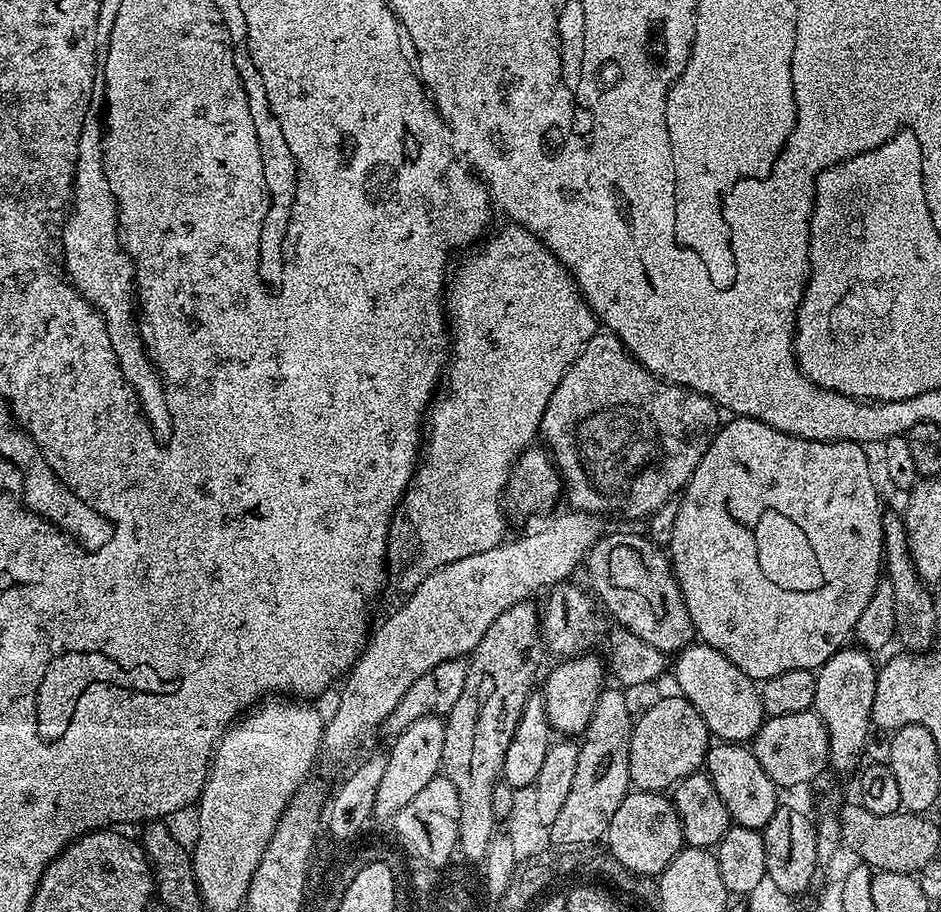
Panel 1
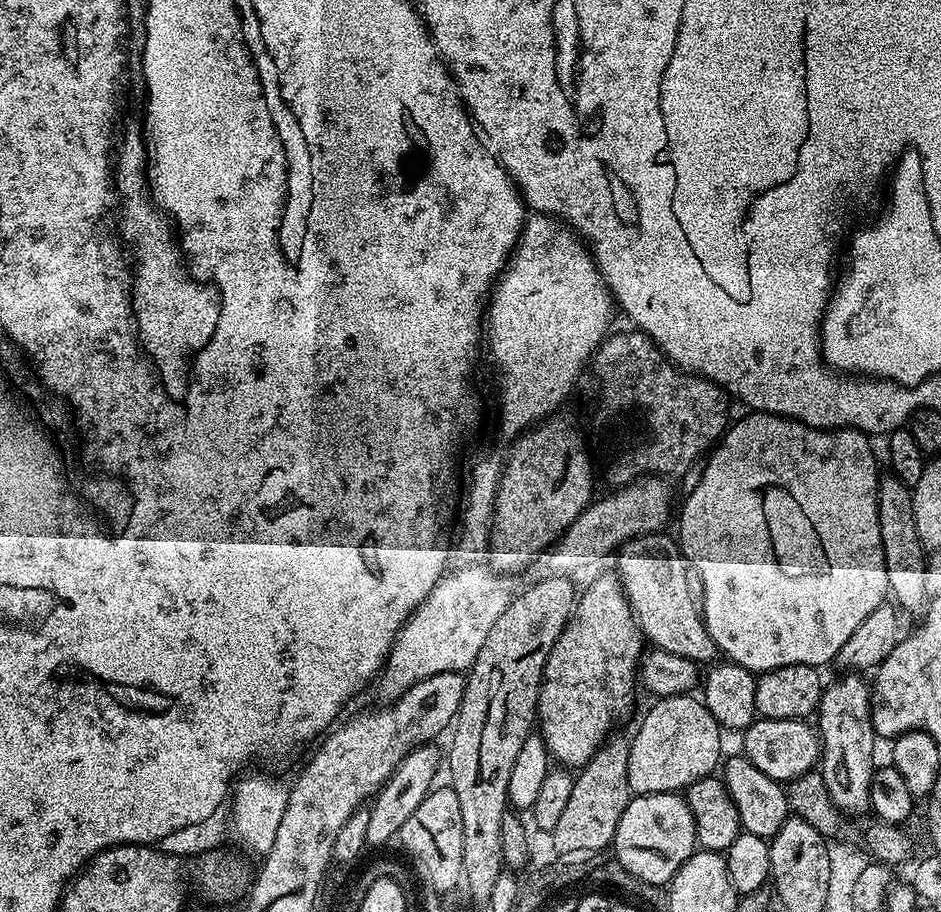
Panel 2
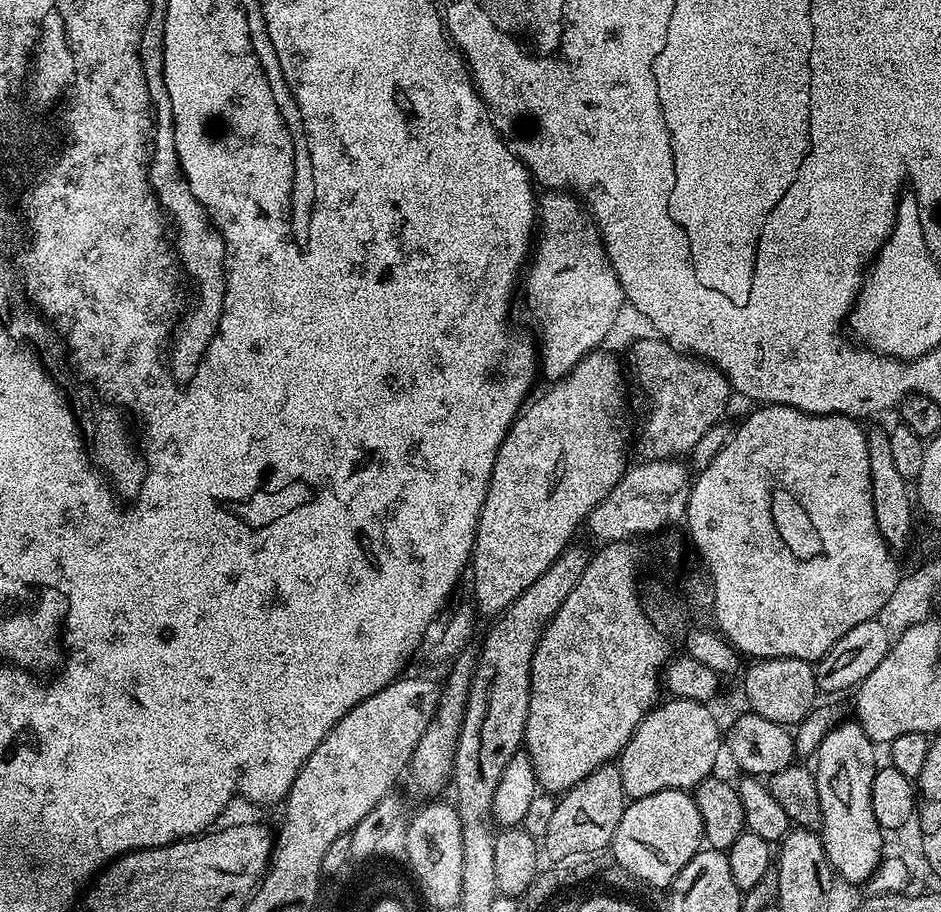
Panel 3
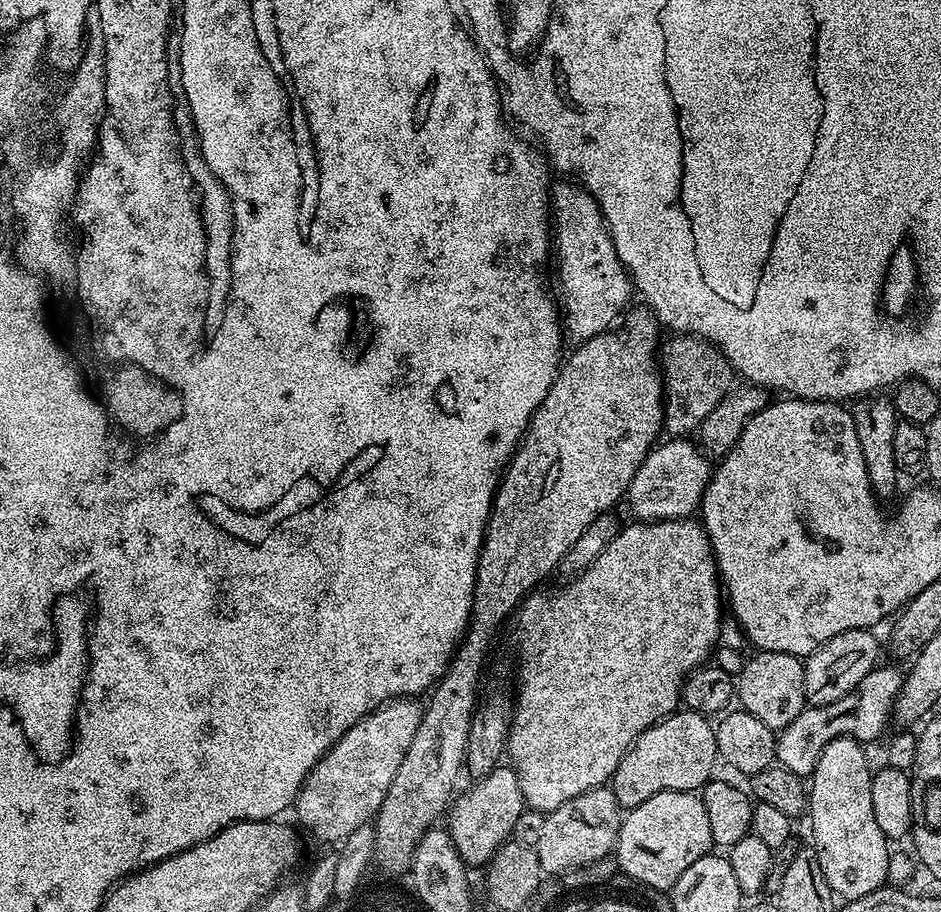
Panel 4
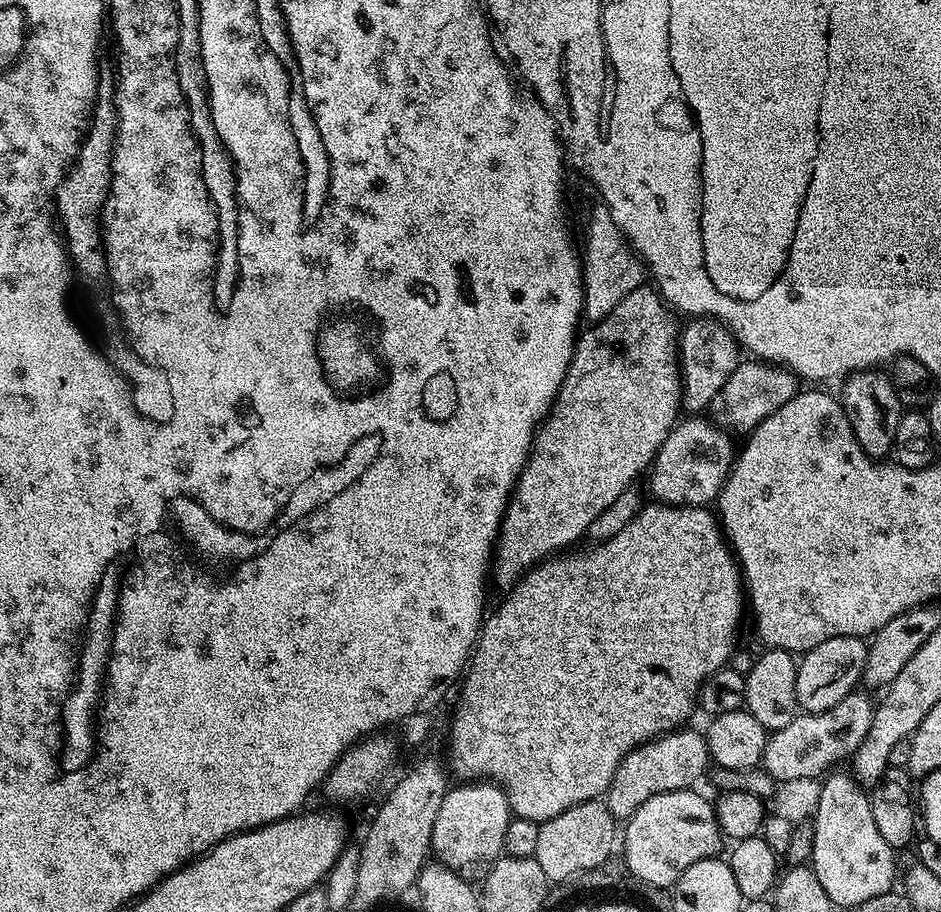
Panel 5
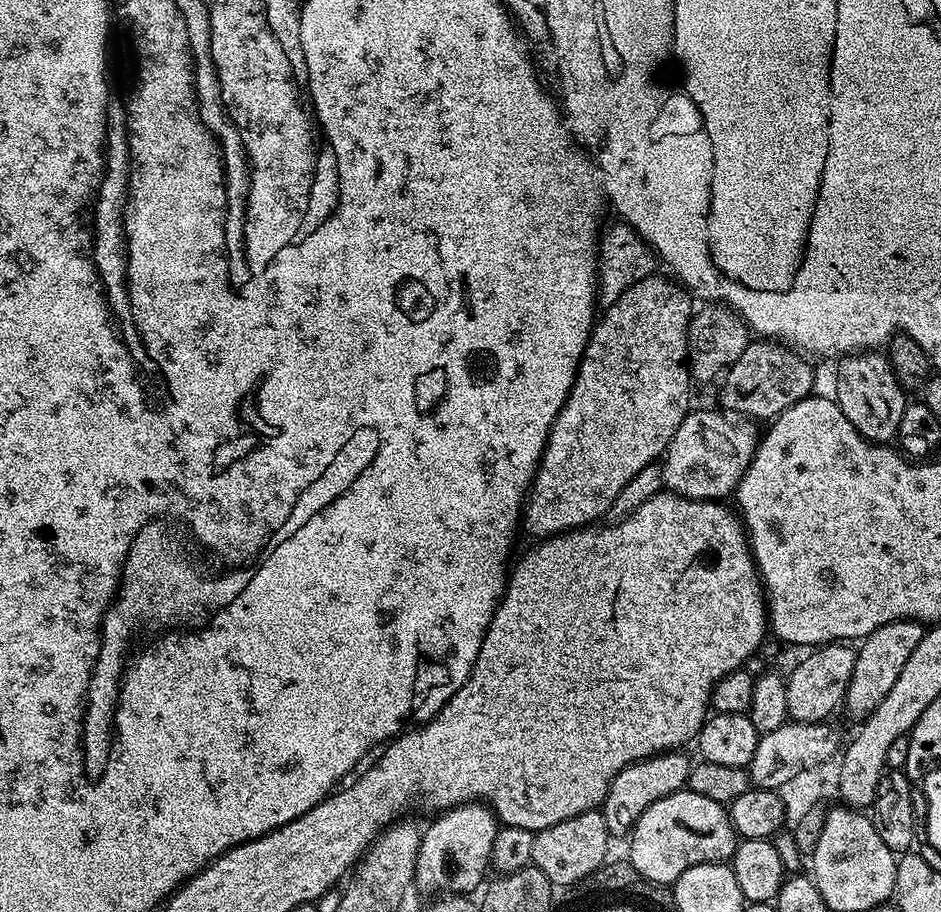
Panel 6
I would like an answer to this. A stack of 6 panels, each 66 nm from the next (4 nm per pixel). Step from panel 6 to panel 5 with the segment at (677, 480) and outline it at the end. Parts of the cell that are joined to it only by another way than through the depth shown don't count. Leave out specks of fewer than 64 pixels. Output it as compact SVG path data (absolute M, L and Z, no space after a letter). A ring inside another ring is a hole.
M684 418L662 442L650 465L647 491L656 502L677 506L708 506L719 497L734 463L734 448L728 436L704 418Z

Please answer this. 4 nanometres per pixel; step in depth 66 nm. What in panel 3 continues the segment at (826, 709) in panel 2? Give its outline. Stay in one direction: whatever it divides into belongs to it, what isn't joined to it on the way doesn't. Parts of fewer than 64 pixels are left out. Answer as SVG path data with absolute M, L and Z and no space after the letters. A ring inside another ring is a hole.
M849 722L833 726L826 738L822 738L814 757L814 775L822 810L818 835L824 843L828 867L841 881L852 886L867 882L882 859L880 847L884 844L885 833L874 818L874 806L870 806L870 786L878 767L876 752L877 745L864 733L862 726Z

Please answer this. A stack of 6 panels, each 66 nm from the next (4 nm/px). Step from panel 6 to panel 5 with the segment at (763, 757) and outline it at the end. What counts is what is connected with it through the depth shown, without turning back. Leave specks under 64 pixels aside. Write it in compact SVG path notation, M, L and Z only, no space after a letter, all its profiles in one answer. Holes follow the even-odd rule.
M853 690L838 706L834 706L825 712L815 714L797 714L790 722L790 726L782 726L782 730L769 735L764 747L764 759L762 767L765 772L772 775L772 779L781 782L794 778L817 779L823 777L825 773L833 767L835 760L851 757L853 752L858 750L862 738L866 738L866 730L870 730L870 722L874 711L874 700L867 696L867 691Z

